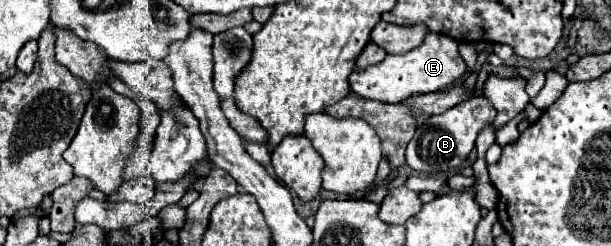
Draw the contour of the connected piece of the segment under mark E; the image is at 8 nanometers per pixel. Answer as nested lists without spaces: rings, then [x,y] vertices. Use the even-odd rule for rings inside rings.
[[[430,33],[420,47],[416,47],[404,55],[386,55],[386,59],[378,65],[372,65],[364,71],[356,69],[350,75],[350,87],[362,99],[372,99],[372,101],[380,101],[380,103],[400,103],[414,95],[446,89],[452,83],[456,83],[458,79],[462,79],[466,75],[466,71],[468,71],[468,67],[458,53],[458,43],[454,39],[450,39],[448,35]]]

